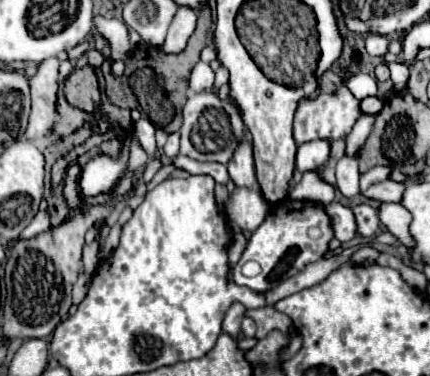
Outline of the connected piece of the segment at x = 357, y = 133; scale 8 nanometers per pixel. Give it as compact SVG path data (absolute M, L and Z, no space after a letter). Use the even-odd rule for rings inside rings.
M364 115L358 119L354 129L346 137L346 157L356 157L358 149L362 147L362 143L366 141L366 137L372 129L372 121L374 121L374 115Z

